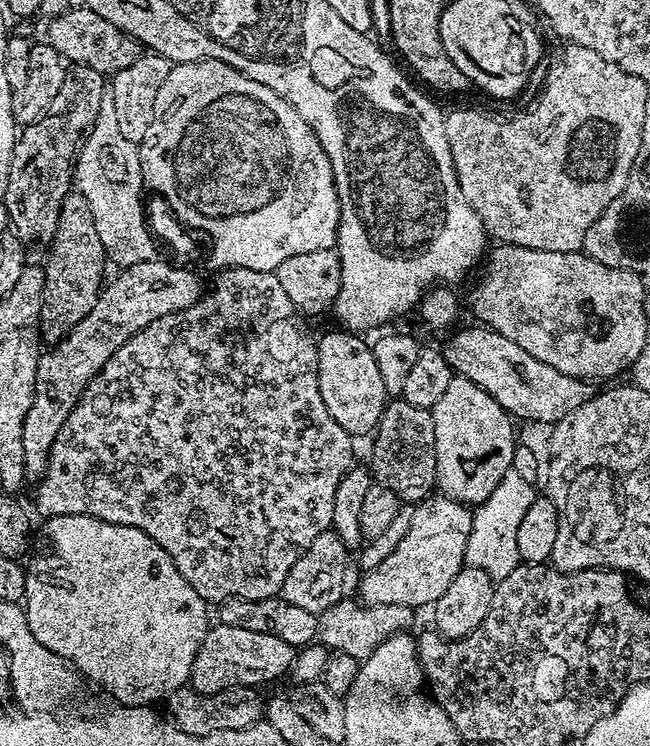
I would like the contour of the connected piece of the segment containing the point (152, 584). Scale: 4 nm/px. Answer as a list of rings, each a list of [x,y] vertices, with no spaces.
[[[78,514],[49,516],[46,524],[48,524],[48,552],[34,557],[29,564],[27,561],[26,571],[23,573],[22,607],[34,638],[38,638],[38,642],[42,642],[42,646],[46,646],[46,650],[50,650],[68,661],[84,677],[85,681],[91,682],[97,689],[103,690],[111,699],[120,704],[152,706],[155,705],[155,700],[163,701],[174,690],[185,687],[189,683],[192,663],[198,654],[200,643],[204,641],[204,635],[208,633],[210,627],[209,605],[197,594],[194,586],[190,586],[190,582],[186,582],[186,578],[182,578],[182,574],[178,574],[170,554],[166,554],[166,550],[162,550],[162,546],[158,546],[158,542],[154,542],[154,538],[150,538],[150,534],[146,534],[134,526],[102,522],[93,516],[79,516]]]

